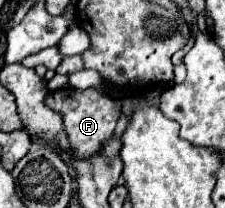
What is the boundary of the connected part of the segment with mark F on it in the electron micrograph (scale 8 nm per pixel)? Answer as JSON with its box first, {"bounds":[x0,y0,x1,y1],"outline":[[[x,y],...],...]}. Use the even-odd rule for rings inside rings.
{"bounds":[44,86,120,164],"outline":[[[72,86],[54,90],[46,96],[44,104],[48,104],[48,108],[52,108],[54,112],[60,112],[62,122],[64,122],[64,132],[68,136],[68,144],[70,144],[70,152],[62,152],[60,156],[66,160],[66,164],[70,164],[72,158],[76,160],[90,160],[92,154],[100,154],[102,152],[102,144],[106,140],[112,138],[114,134],[114,126],[120,118],[120,100],[110,98],[108,94],[104,94],[100,88],[86,88],[86,90],[76,90]]]}

